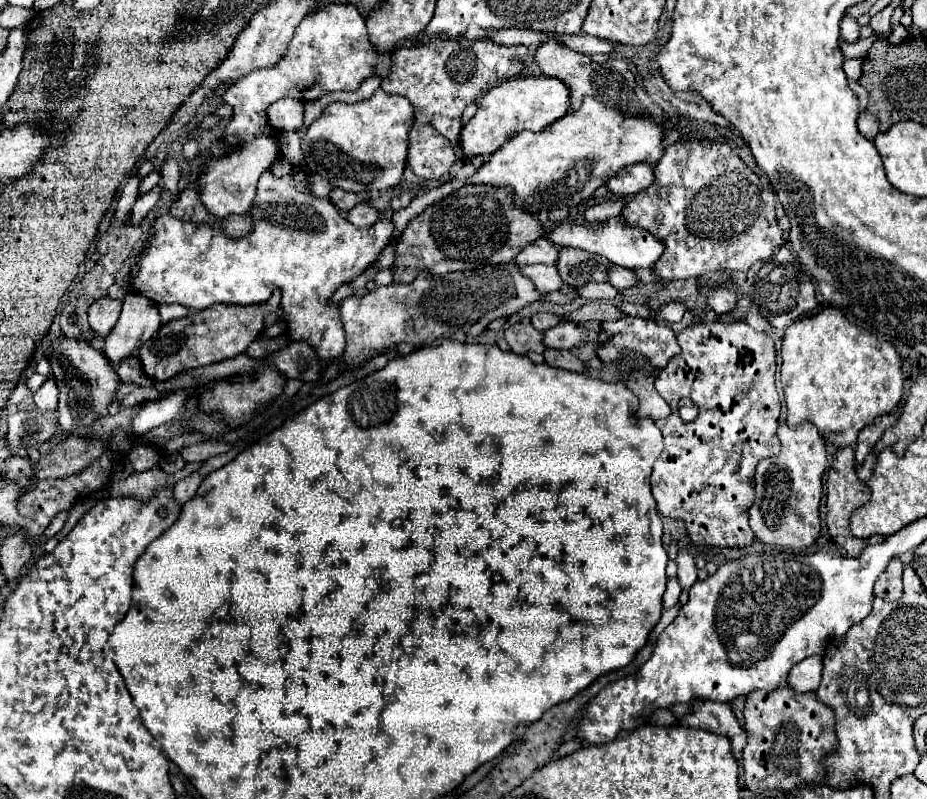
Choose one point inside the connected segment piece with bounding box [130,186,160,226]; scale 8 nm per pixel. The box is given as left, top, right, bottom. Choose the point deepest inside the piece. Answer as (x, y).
(144, 205)

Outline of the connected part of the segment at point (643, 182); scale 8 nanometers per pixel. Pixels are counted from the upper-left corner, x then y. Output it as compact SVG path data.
M632 164L630 168L620 170L612 180L608 180L610 192L616 196L634 196L636 192L652 186L654 172L650 164Z

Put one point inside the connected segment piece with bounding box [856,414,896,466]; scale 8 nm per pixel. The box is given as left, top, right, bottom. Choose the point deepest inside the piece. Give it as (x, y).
(872, 433)

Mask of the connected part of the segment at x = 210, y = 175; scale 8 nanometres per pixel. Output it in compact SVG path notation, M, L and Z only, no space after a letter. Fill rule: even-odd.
M260 136L254 142L250 142L248 146L234 148L228 156L222 156L222 158L210 162L206 172L202 172L198 176L200 190L202 190L200 192L202 204L206 206L206 210L210 214L214 214L220 220L228 218L230 214L246 214L254 204L258 178L280 158L282 158L282 150L280 150L278 138L274 140L268 136ZM274 142L276 142L276 150L274 150Z

